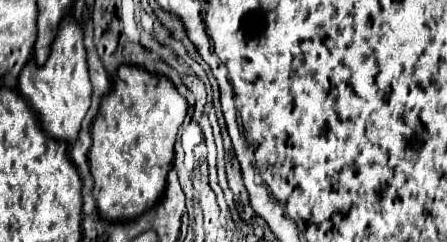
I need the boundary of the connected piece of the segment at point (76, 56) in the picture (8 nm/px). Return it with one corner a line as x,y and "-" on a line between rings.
65,17
57,31
57,37
51,45
51,53
43,65
27,63
19,75
19,91
29,99
33,111
41,115
41,127
49,131
51,137
63,141
75,141
79,125
91,103
91,83
87,75
85,47
83,47
83,29
73,17

